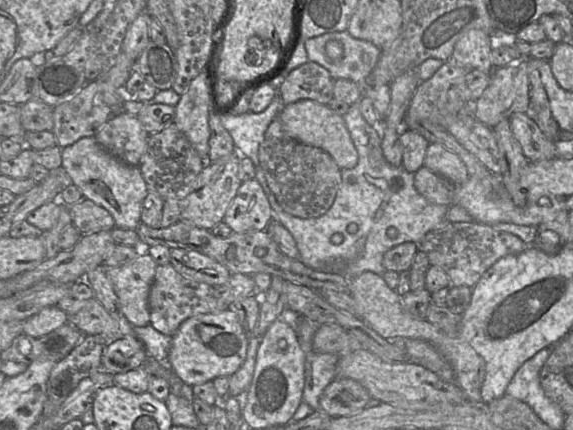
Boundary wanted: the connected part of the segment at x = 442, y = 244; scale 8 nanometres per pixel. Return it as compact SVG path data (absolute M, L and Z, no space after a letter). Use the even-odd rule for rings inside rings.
M446 221L439 229L429 231L418 243L419 251L426 254L429 264L445 271L453 286L469 288L472 288L499 259L522 253L530 246L513 234L497 231L476 221Z

